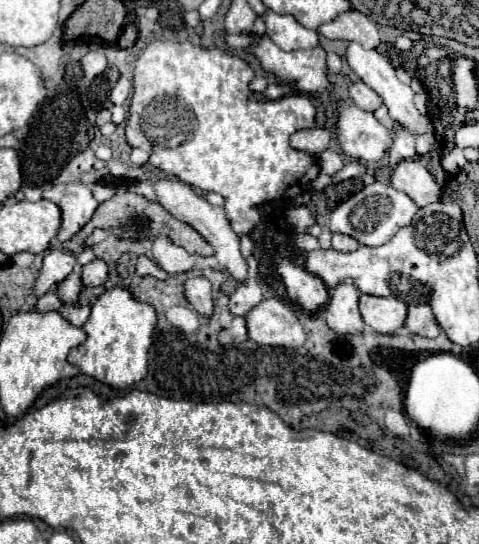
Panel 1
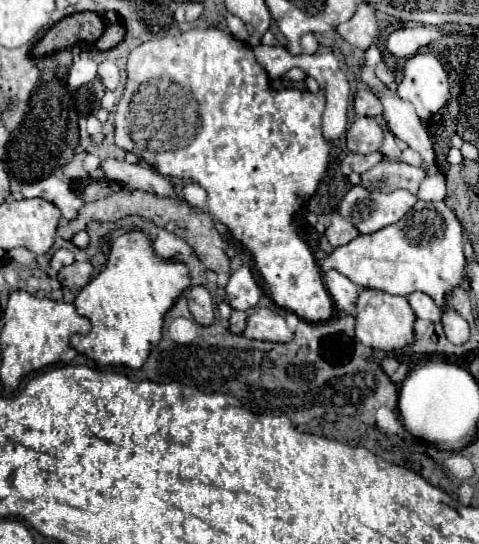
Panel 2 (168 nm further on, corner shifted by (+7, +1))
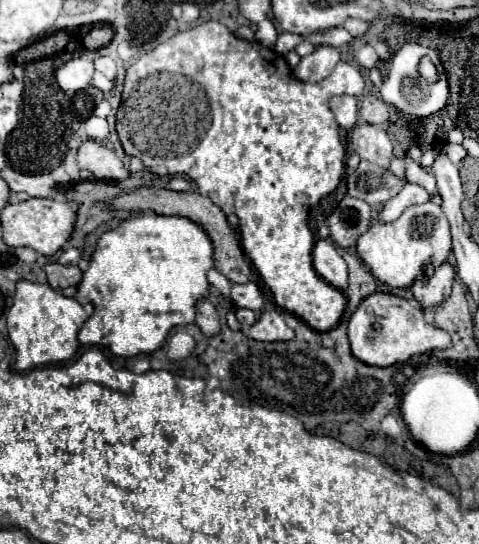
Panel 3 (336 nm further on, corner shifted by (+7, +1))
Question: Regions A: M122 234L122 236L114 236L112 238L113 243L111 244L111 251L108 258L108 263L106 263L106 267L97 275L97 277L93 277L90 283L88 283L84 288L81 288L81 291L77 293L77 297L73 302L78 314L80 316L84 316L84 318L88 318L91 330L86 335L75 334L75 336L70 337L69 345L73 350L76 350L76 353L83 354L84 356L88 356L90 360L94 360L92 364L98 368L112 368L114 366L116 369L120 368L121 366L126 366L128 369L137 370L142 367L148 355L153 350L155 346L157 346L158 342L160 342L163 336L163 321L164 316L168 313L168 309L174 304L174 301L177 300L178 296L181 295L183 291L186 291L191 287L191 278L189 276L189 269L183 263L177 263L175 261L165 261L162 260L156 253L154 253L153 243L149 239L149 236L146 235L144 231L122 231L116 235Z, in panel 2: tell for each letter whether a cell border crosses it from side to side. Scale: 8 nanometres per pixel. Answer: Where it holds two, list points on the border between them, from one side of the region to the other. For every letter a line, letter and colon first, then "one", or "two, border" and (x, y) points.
A: one

